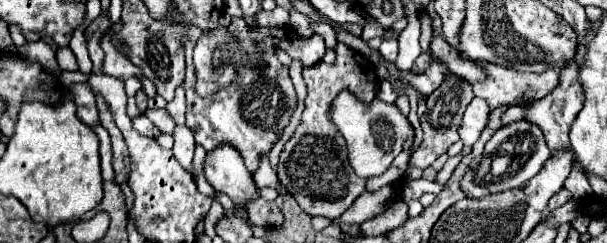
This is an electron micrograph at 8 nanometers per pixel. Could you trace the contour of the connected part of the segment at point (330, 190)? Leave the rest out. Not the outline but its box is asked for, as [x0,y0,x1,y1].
[278,42,378,220]

